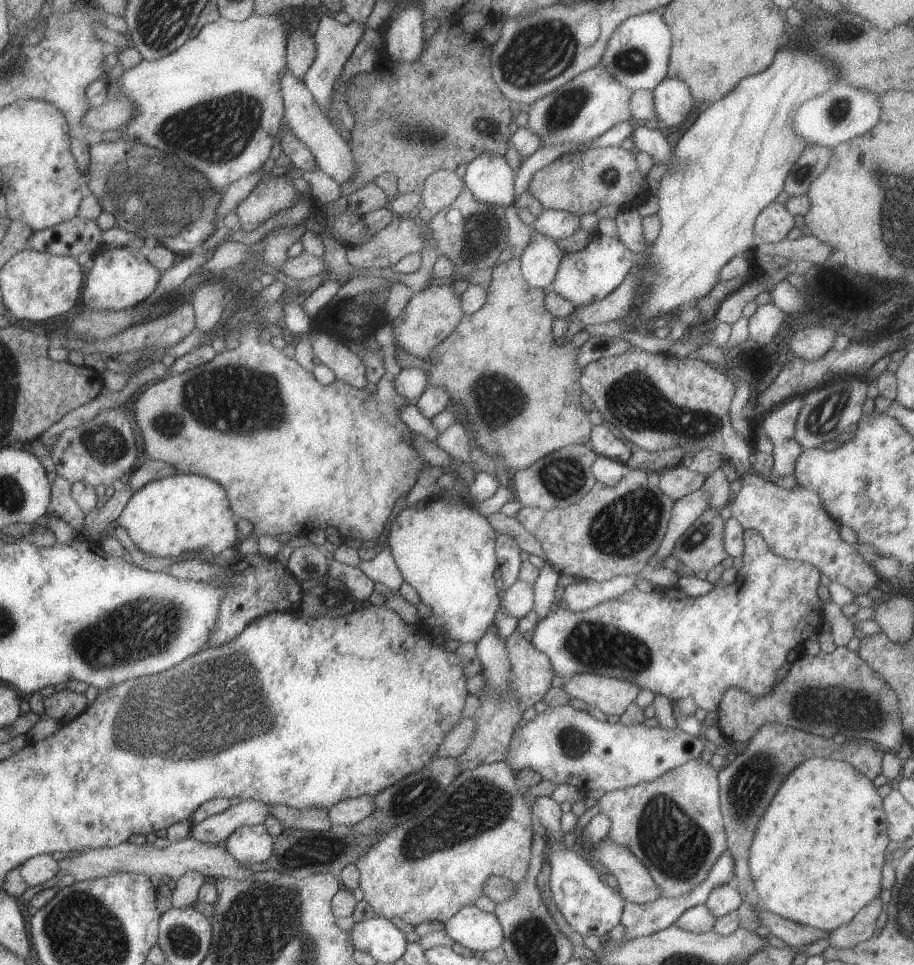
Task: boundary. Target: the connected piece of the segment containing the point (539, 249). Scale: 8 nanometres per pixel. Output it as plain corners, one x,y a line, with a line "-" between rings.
535,231
519,256
520,271
525,282
544,292
551,290
555,271
563,255
556,241

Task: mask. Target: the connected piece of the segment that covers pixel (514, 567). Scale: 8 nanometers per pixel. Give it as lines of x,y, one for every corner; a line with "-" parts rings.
497,535
494,544
497,568
501,572
504,588
511,586
518,579
521,564
521,549
517,541
507,535

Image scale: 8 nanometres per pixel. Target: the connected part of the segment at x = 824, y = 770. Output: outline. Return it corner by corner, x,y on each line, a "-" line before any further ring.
819,757
804,760
784,778
781,786
776,790
774,797
757,823
754,837
748,850
748,867
752,881
754,882
755,898
760,901
765,910
778,914
788,921
830,933
842,924
847,924
858,913
860,908
863,908
863,906
879,894
881,866
885,863
883,858
885,858
884,854
886,853
887,844
889,844
889,839
886,831
886,814
882,807
882,798
879,797
877,788
873,783
844,760
833,758
822,759

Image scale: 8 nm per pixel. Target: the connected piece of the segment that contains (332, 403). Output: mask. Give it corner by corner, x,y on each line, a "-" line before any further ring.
257,320
249,324
235,323
234,336
239,344
235,349
225,349
206,363
190,368
182,373
168,373
161,380
145,388
133,404
129,406
130,418
139,427
141,442
143,442
144,456
152,461
163,461
170,464
177,473
201,475
217,481
226,492
231,512
235,518
248,520
253,527
253,536
275,537
277,534
293,534
299,532
306,535
313,528
324,529
333,526
339,530
343,540
355,538
361,544
369,545
377,541
381,536
381,530
385,528
385,522
391,516
391,508
394,502
402,494
407,494
413,486
417,473
423,467
431,467
425,462
417,451
410,445
408,434
411,432
406,424
399,418
398,408
409,403
395,392
392,378
400,371
397,361
385,362
385,370
381,370
376,382
376,391
369,394
364,388
356,389
345,383
335,380
329,385
321,385
313,377
311,370
305,370
295,359
290,359
283,354
281,349
275,348
270,342
259,342
257,337
261,329
261,323

